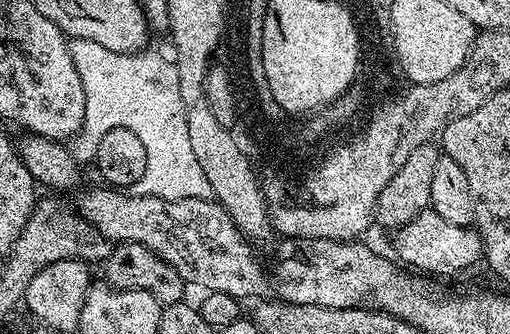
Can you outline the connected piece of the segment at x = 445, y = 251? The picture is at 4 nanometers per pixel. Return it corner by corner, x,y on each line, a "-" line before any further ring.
431,207
418,214
410,223
401,225
395,230
394,237
397,253
395,256
409,270
431,275
433,278
452,277
455,273
470,268
471,265
481,264
484,255
484,244
476,228
446,223
446,219
442,219
442,215
435,213

